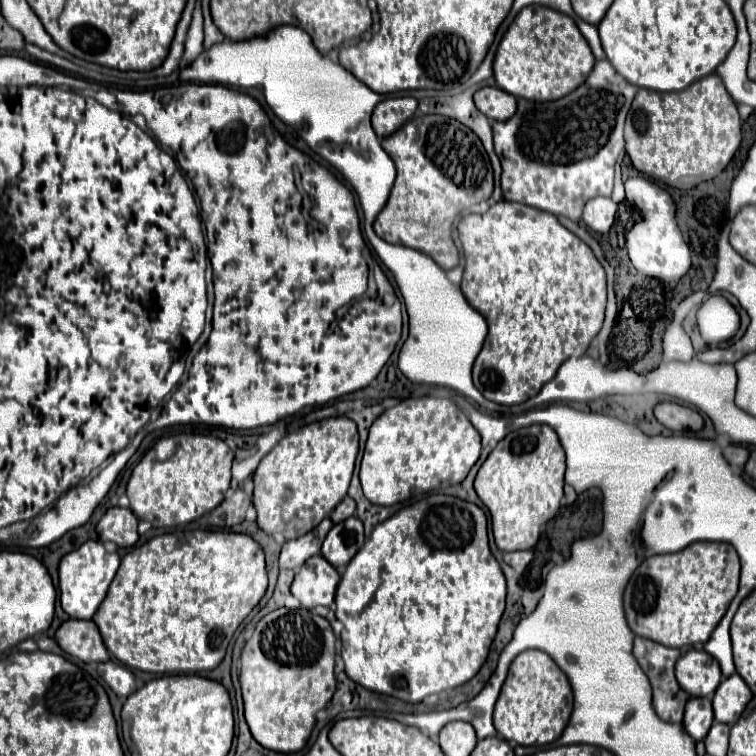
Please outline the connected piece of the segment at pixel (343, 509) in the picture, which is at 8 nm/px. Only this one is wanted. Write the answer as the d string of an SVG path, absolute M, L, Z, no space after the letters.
M345 496L345 498L341 500L341 504L333 510L331 520L333 520L333 522L343 522L345 518L349 518L349 516L353 516L353 514L355 514L355 508L357 508L355 500L353 500L353 498L349 498L349 496Z

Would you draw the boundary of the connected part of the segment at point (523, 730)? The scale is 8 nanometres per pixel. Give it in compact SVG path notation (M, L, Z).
M525 650L509 666L509 674L495 704L493 722L499 736L509 742L521 746L543 746L555 742L563 734L571 712L573 692L565 672L543 650Z

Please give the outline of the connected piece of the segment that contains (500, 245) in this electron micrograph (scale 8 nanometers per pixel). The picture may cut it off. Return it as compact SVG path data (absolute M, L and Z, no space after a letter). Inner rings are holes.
M501 200L483 214L467 214L457 230L465 254L461 290L489 324L483 350L473 364L473 384L491 402L521 404L533 398L567 358L583 356L589 342L599 334L607 304L605 270L591 248L561 226L553 214L517 202Z

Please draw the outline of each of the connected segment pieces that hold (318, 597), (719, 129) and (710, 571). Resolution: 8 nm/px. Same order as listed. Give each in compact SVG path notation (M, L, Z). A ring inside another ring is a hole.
M311 556L301 570L297 572L291 594L305 606L305 608L315 608L315 606L329 606L335 598L335 590L339 584L339 574L337 570L321 556Z
M709 74L685 90L669 94L641 88L627 116L625 142L627 154L641 174L661 184L689 190L719 176L731 162L741 144L741 118L717 74Z
M693 542L675 554L647 558L625 588L629 628L671 648L705 644L739 588L739 556L727 542Z

